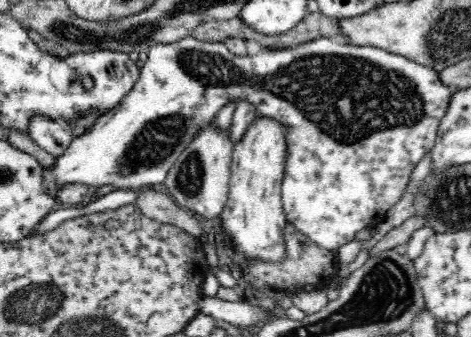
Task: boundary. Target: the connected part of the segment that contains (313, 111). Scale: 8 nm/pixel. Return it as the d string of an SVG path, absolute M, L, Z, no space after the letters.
M194 37L183 38L175 43L157 44L146 50L145 63L141 68L137 82L133 88L121 99L121 102L111 111L101 115L94 125L81 136L73 137L71 144L53 162L53 166L44 168L43 187L49 196L57 202L56 194L61 187L68 184L81 183L94 189L105 184L112 184L117 189L141 190L150 188L156 184L161 184L166 179L167 173L177 157L187 148L193 137L202 130L205 125L213 122L217 112L229 102L235 100L236 104L241 99L247 99L253 104L256 117L263 115L279 121L285 128L285 139L287 139L286 171L282 181L282 207L287 217L287 222L291 223L301 234L307 235L309 239L321 248L336 252L343 246L355 240L355 234L360 230L377 228L385 220L385 212L389 210L401 198L407 184L409 176L413 172L417 163L425 154L430 153L437 138L437 131L440 127L440 120L445 116L451 95L455 88L445 86L440 81L437 70L423 64L417 64L397 53L387 52L385 49L365 46L353 46L336 38L322 37L311 40L295 48L265 49L254 55L237 56L223 45L221 41L199 41Z

